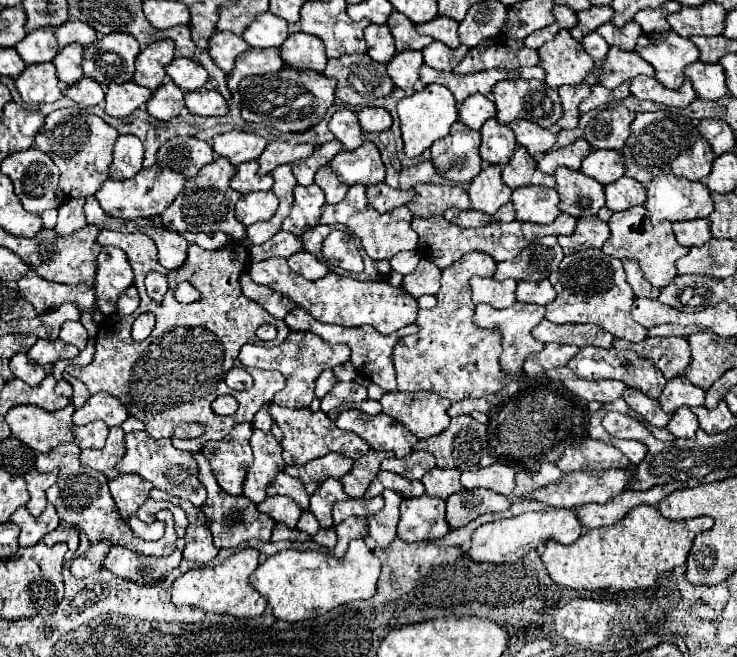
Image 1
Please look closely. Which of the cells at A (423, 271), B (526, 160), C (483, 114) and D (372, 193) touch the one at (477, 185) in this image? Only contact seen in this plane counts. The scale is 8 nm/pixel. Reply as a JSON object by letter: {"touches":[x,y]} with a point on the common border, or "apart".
{"A":"apart","B":{"touches":[504,181]},"C":"apart","D":"apart"}

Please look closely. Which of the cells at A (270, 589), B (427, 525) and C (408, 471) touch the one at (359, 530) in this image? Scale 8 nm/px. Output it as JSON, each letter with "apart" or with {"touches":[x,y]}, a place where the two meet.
{"A":{"touches":[347,548]},"B":"apart","C":"apart"}

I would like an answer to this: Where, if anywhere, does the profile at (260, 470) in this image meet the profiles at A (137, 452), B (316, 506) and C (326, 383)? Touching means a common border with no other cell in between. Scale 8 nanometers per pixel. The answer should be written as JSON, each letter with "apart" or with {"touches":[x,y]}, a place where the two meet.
{"A":"apart","B":"apart","C":"apart"}

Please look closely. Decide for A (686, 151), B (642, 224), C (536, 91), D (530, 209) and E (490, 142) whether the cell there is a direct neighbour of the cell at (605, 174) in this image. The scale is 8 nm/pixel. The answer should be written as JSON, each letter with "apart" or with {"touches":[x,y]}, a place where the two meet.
{"A":{"touches":[624,161]},"B":"apart","C":"apart","D":"apart","E":"apart"}

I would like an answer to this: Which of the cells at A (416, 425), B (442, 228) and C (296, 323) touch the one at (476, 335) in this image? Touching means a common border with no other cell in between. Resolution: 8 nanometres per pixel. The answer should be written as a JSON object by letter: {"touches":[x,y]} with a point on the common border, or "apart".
{"A":{"touches":[428,391]},"B":{"touches":[469,253]},"C":{"touches":[393,349]}}

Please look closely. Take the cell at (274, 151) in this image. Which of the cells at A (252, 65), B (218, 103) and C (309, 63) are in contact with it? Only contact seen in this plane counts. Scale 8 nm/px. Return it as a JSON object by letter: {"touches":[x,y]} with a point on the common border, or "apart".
{"A":"apart","B":"apart","C":"apart"}

